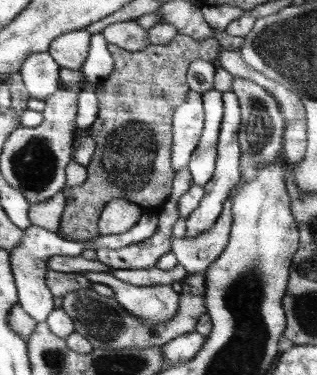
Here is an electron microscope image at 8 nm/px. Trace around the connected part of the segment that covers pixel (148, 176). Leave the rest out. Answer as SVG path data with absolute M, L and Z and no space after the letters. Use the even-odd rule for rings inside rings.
M186 34L175 35L167 44L149 44L138 51L128 51L120 46L108 43L113 57L113 72L95 87L99 99L98 115L87 134L95 140L95 151L87 165L87 179L75 188L63 188L65 199L60 226L65 238L74 243L99 236L97 221L108 202L115 198L123 198L139 206L164 205L165 198L171 195L172 180L175 169L171 167L172 154L172 120L176 107L185 102L190 91L186 72L194 60L206 60L217 63L222 46L214 38L195 40Z

